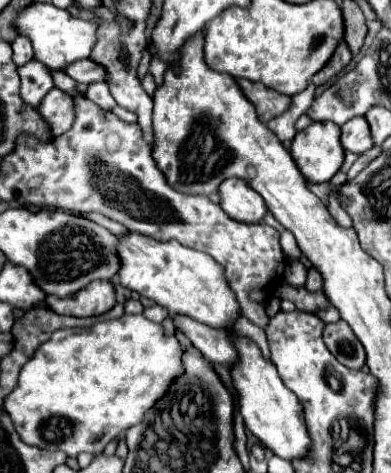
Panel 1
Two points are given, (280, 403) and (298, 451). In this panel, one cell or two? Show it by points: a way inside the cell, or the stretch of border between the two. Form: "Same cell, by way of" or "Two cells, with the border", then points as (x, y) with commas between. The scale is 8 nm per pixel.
Same cell, by way of (290, 426)

